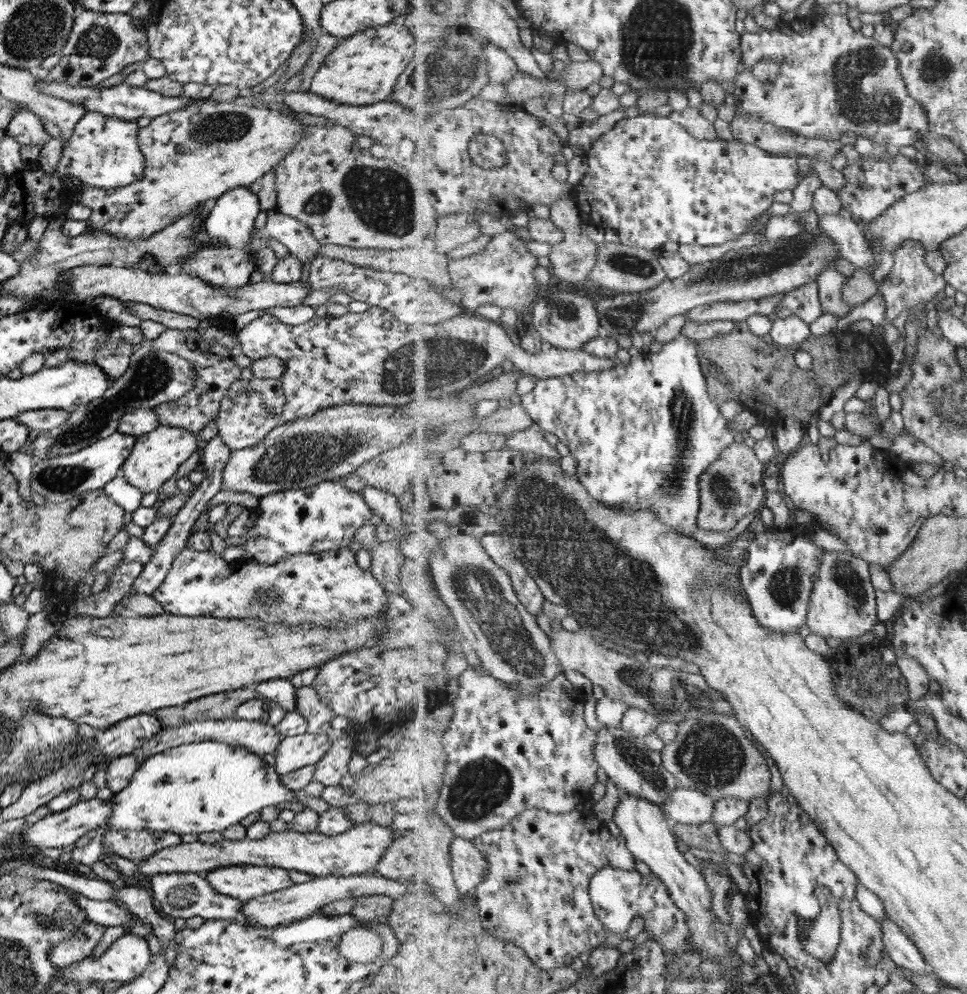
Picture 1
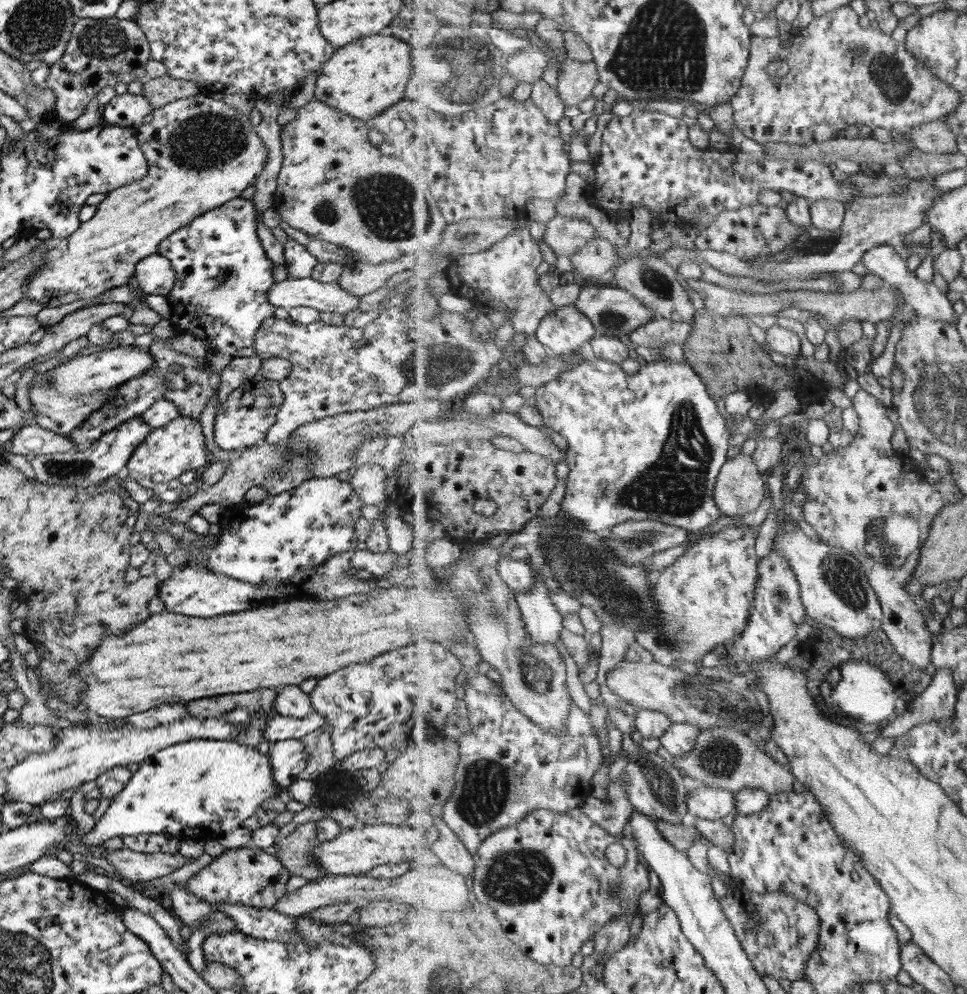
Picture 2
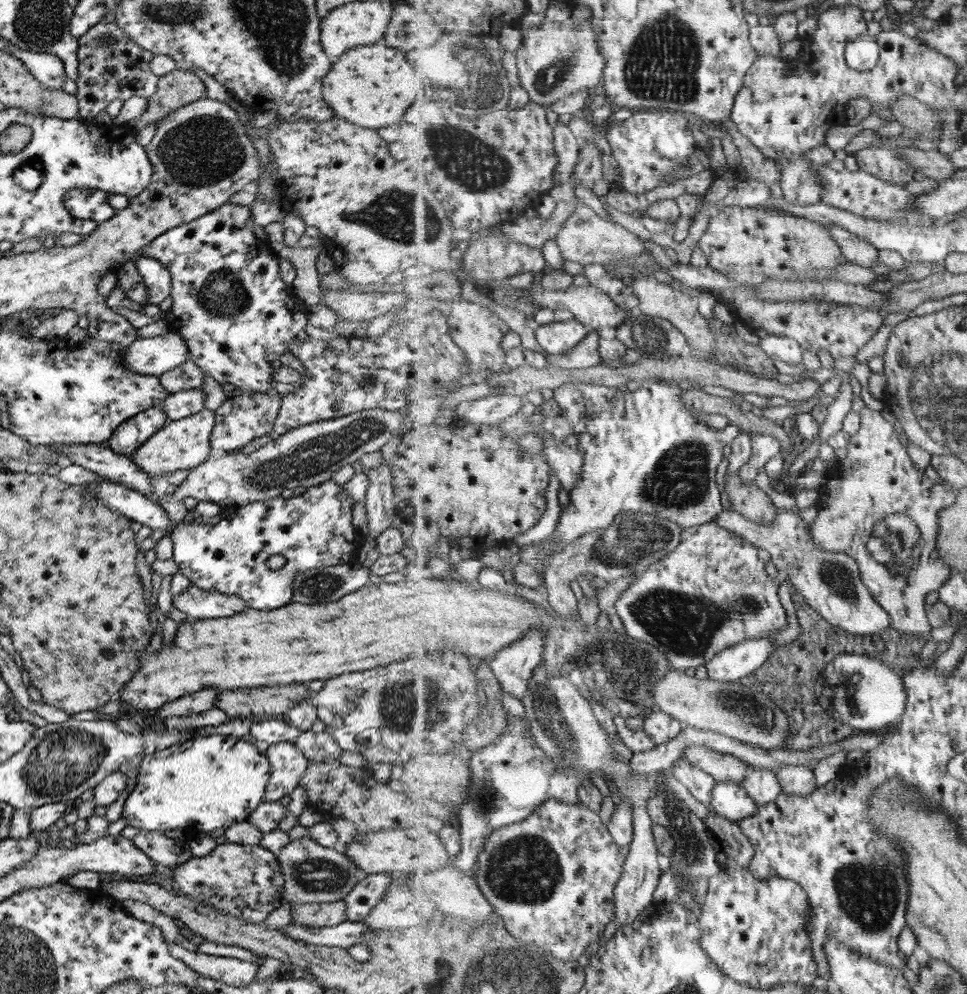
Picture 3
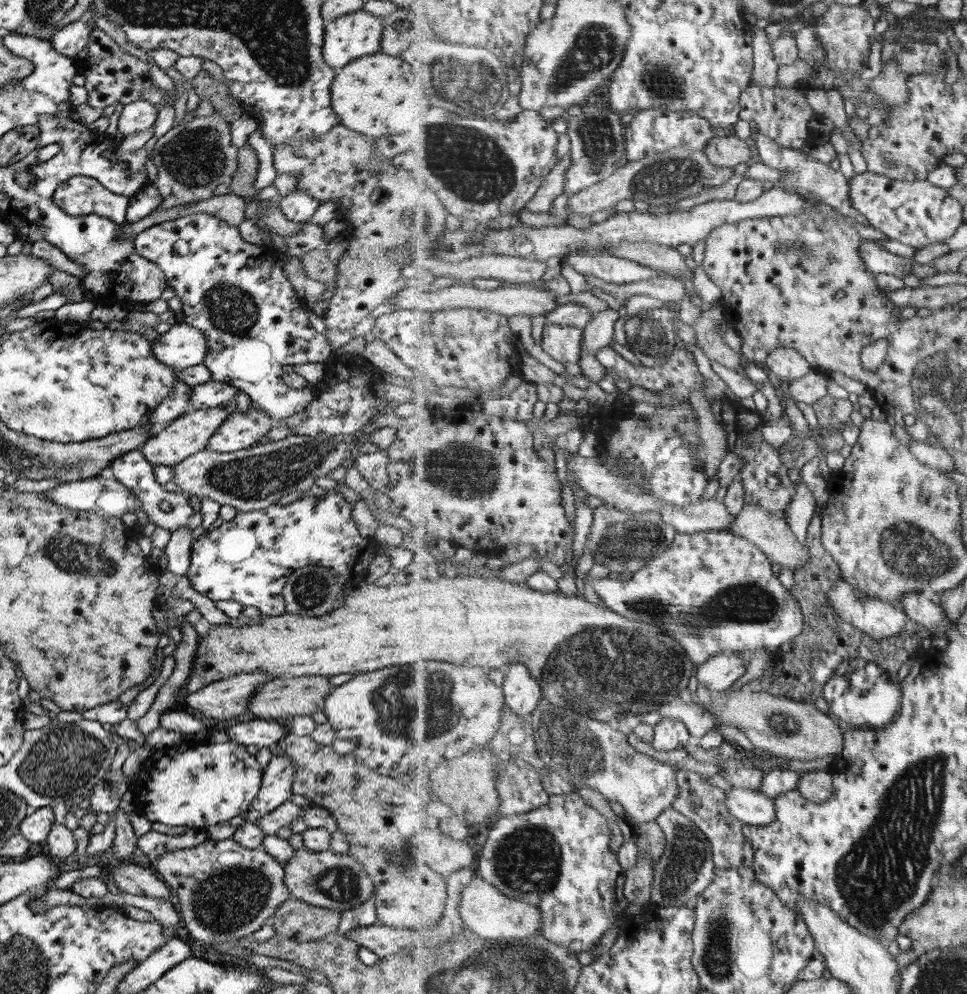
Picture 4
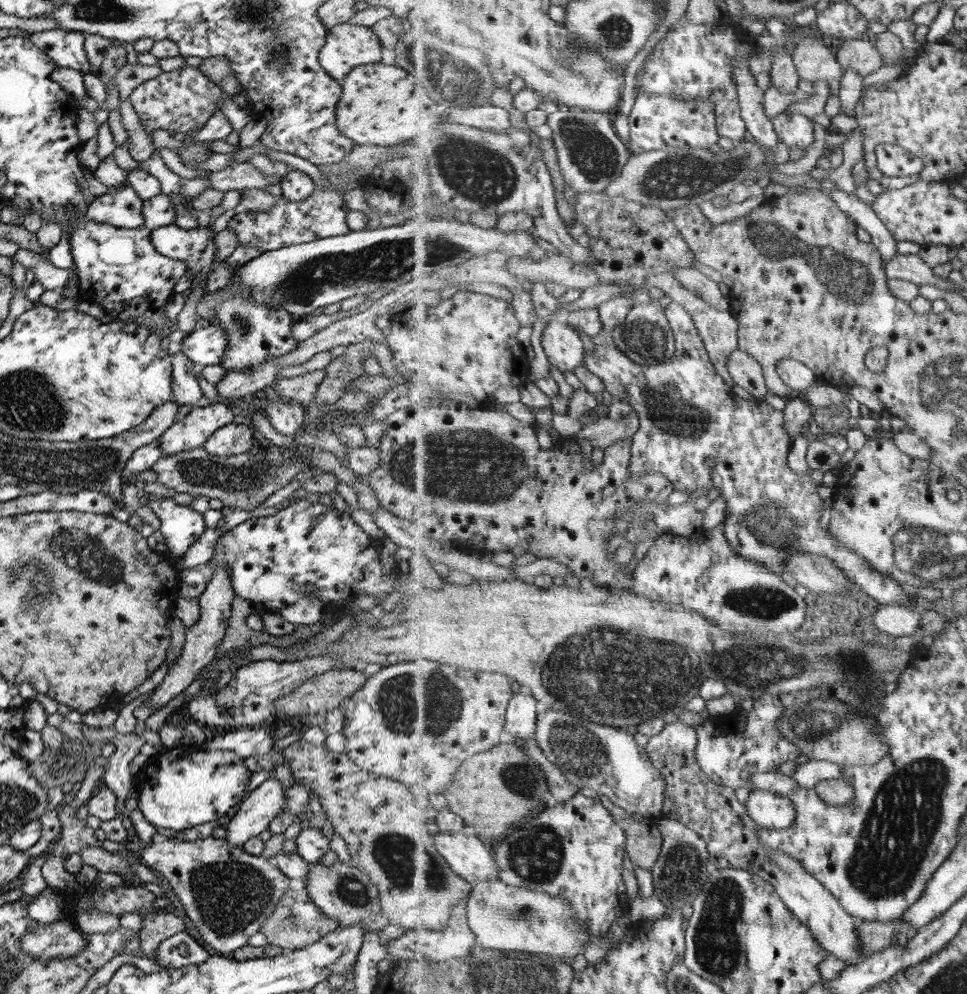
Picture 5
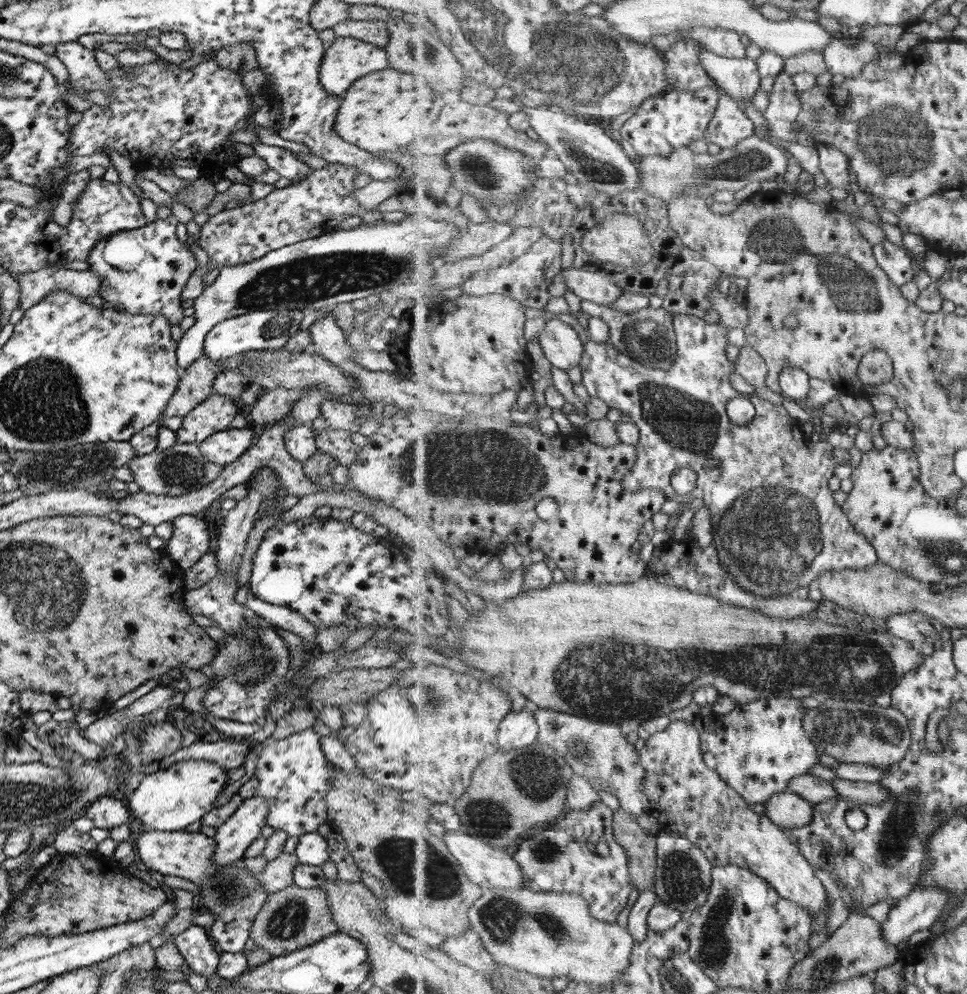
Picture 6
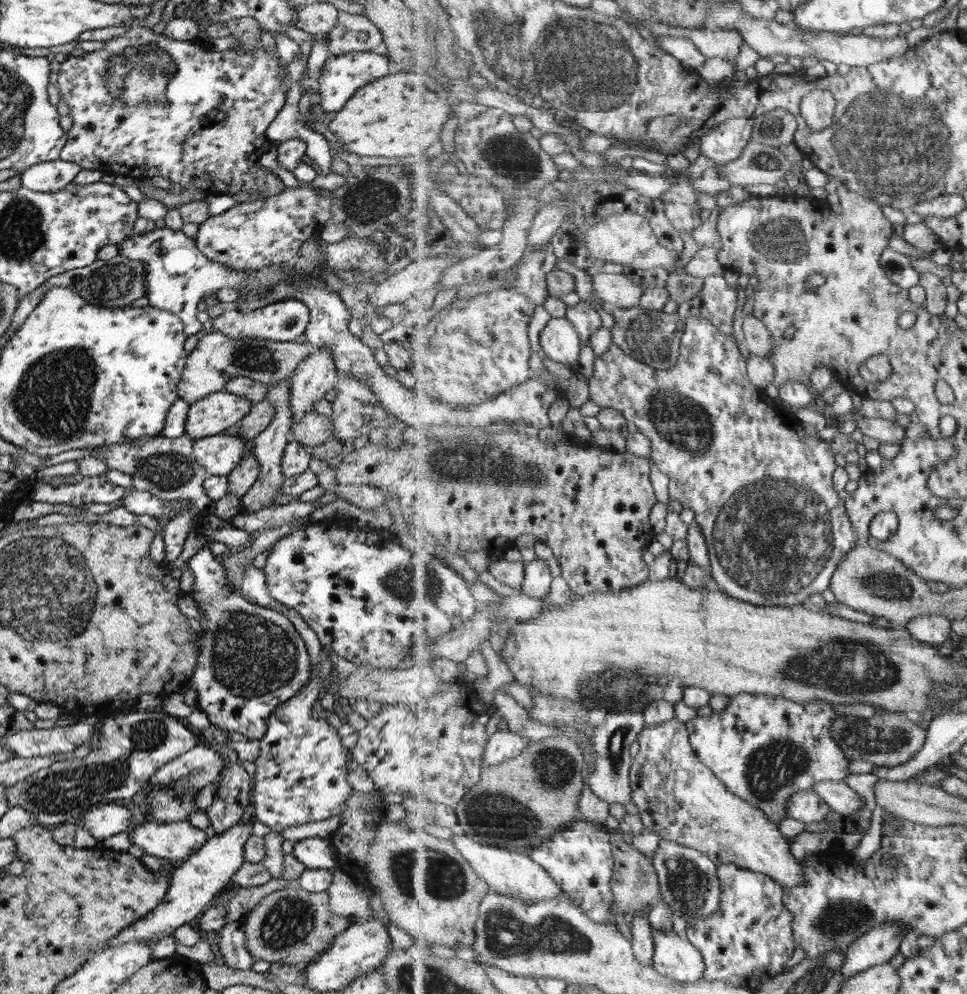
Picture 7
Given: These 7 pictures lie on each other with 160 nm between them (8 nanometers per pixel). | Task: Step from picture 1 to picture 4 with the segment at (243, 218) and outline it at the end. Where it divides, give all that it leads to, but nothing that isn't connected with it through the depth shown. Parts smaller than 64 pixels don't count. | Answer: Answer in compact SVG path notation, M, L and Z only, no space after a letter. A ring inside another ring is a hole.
M205 213L187 214L183 217L169 220L169 222L155 224L155 226L143 230L143 232L139 232L132 240L132 243L134 244L135 252L137 252L139 256L154 262L159 267L159 270L163 272L166 286L173 290L175 298L180 302L179 321L191 328L196 328L199 332L202 332L202 335L205 337L207 350L206 355L203 357L202 365L209 371L211 380L228 384L236 388L238 392L246 394L250 398L250 402L255 403L259 410L265 412L275 425L293 416L294 412L301 410L314 397L313 389L293 390L289 388L282 381L280 368L284 364L293 366L305 362L324 362L329 357L332 350L326 337L317 332L309 323L307 319L307 310L301 306L301 302L299 302L299 298L295 294L295 291L285 278L285 274L281 272L279 258L277 258L277 253L275 251L273 252L272 246L263 247L247 243L243 241L243 238L239 235L238 228L231 226L231 224L227 224L227 222L223 222L223 220L216 216Z

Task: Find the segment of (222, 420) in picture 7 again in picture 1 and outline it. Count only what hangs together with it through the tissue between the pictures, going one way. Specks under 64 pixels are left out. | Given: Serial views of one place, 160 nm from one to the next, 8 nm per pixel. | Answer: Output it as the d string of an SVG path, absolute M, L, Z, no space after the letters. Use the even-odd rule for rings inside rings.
M158 426L154 430L140 435L133 442L129 456L120 468L127 484L137 488L143 495L155 492L162 484L176 474L177 469L197 449L195 435L189 431L171 426Z

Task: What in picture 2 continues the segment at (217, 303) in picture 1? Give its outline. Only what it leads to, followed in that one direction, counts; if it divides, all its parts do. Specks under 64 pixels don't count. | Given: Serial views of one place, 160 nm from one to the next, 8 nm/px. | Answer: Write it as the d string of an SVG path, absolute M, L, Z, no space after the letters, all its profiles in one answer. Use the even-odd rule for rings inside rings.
M307 278L285 279L274 282L266 292L267 302L285 311L297 306L314 308L317 312L345 315L357 308L359 297L349 294L337 283L323 283Z

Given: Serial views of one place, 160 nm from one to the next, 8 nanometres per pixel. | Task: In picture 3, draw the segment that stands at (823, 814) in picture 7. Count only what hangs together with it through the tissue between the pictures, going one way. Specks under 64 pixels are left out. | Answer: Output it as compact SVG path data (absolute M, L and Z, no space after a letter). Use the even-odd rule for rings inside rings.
M718 781L712 792L712 814L727 817L729 820L738 822L751 819L760 808L741 784Z

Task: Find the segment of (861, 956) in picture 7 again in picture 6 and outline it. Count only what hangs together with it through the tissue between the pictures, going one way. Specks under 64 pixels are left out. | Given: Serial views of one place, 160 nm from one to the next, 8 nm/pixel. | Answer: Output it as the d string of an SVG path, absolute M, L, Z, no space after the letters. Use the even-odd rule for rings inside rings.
M917 887L909 897L891 907L887 919L881 924L883 940L896 946L908 942L909 937L921 930L930 930L949 903L949 893L941 887Z

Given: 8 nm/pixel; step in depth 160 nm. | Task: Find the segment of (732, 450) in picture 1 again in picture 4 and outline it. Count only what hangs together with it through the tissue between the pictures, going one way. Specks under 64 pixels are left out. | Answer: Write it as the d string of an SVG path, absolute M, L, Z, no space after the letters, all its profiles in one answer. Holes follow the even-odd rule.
M743 506L729 532L734 532L736 535L754 541L763 552L766 552L770 561L793 574L809 562L809 550L805 544L801 544L801 541L797 540L791 526L785 522L784 518L769 512L765 507Z

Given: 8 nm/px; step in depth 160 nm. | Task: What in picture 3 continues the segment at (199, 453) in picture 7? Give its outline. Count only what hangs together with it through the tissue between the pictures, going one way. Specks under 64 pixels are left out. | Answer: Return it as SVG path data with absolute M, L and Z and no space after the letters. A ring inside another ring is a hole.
M235 387L214 410L215 424L209 438L210 448L214 453L226 454L238 451L251 440L267 435L280 409L280 399L277 393L252 393Z

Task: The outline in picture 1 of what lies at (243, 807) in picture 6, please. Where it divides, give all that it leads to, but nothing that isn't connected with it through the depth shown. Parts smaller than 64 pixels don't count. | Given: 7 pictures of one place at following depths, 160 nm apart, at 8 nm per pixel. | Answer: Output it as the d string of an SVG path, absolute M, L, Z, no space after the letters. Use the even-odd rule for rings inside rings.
M307 732L288 737L281 737L274 753L275 772L282 774L315 764L331 746L331 739L325 733L309 734Z

